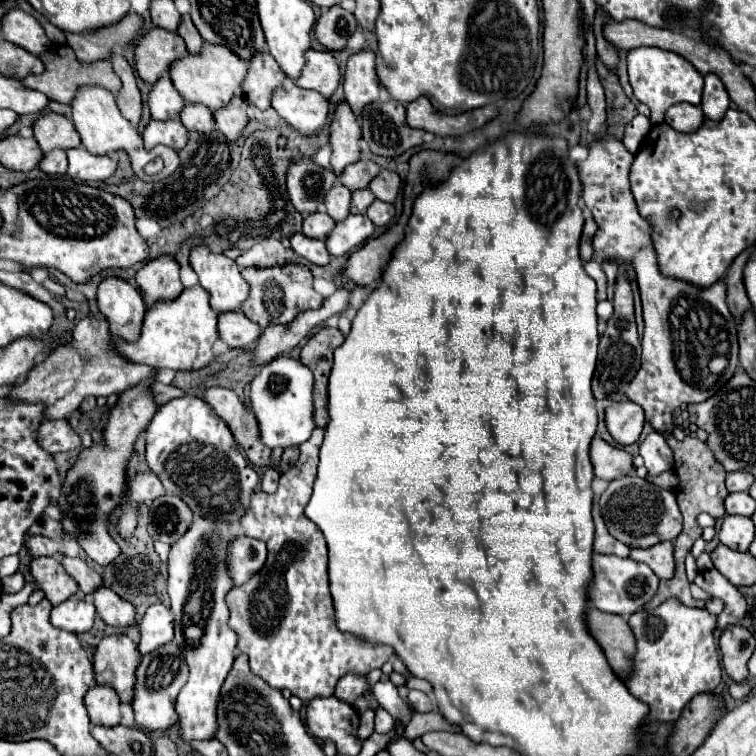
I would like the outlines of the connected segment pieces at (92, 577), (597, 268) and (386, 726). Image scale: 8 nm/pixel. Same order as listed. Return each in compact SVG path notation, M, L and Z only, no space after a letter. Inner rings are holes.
M62 556L60 564L64 566L64 570L76 580L78 588L84 594L92 594L98 586L102 586L100 574L96 570L92 570L82 558L70 558L70 556Z
M588 260L584 264L584 268L586 268L588 276L592 276L598 284L598 300L606 300L606 274L602 270L602 264L596 260Z
M378 706L376 708L376 732L380 732L380 734L390 732L394 728L394 724L396 724L394 718L382 706Z

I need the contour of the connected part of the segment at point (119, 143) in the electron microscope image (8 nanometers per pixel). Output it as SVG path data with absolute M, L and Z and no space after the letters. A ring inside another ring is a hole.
M90 86L90 88L80 88L74 102L72 102L72 122L82 138L82 146L96 154L96 156L108 156L112 152L126 152L130 156L130 162L132 162L132 170L136 172L136 176L144 182L160 182L164 178L168 178L172 172L176 172L176 168L180 166L180 158L178 154L168 148L168 146L156 146L152 150L146 150L144 144L142 144L142 134L122 116L122 112L118 110L118 104L116 104L116 96L112 92L108 92L106 88L100 88L100 86ZM156 156L162 156L164 160L164 170L156 176L148 176L144 174L144 166L154 160Z

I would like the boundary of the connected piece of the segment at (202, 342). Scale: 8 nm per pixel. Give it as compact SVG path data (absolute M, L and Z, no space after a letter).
M200 284L192 286L192 288L184 288L184 292L172 300L172 304L168 302L158 302L154 304L150 310L146 310L146 316L144 316L144 326L142 326L142 336L136 340L136 342L124 342L124 340L114 340L114 346L132 362L138 362L138 364L148 364L148 366L154 366L154 368L170 368L170 370L200 370L204 366L208 366L212 360L216 360L216 354L214 354L214 342L220 340L218 336L218 314L212 312L210 308L210 296L208 292L204 292L204 288L200 288Z

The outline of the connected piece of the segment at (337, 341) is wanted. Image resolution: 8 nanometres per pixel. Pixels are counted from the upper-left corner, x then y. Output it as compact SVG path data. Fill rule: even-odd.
M324 326L320 332L316 332L312 338L308 338L306 346L302 346L300 362L306 364L314 374L314 420L318 428L324 428L328 424L326 414L326 386L328 376L332 368L332 354L334 350L344 342L344 336L334 326Z

